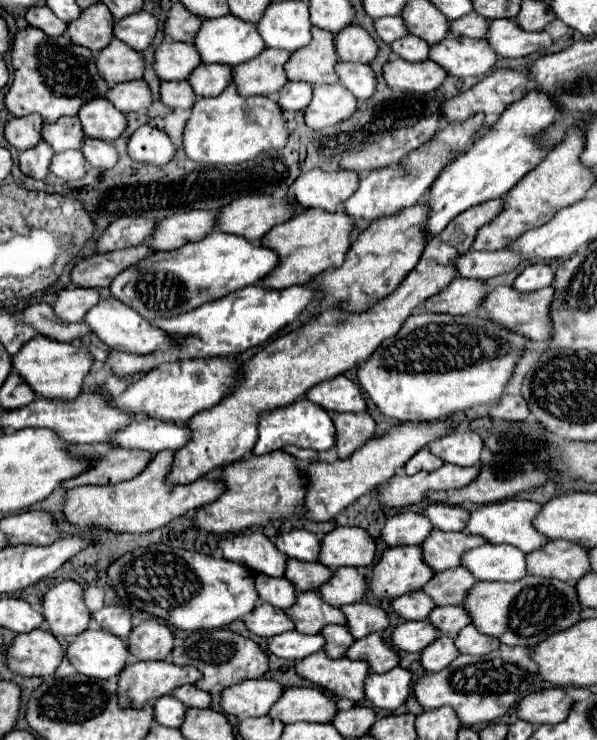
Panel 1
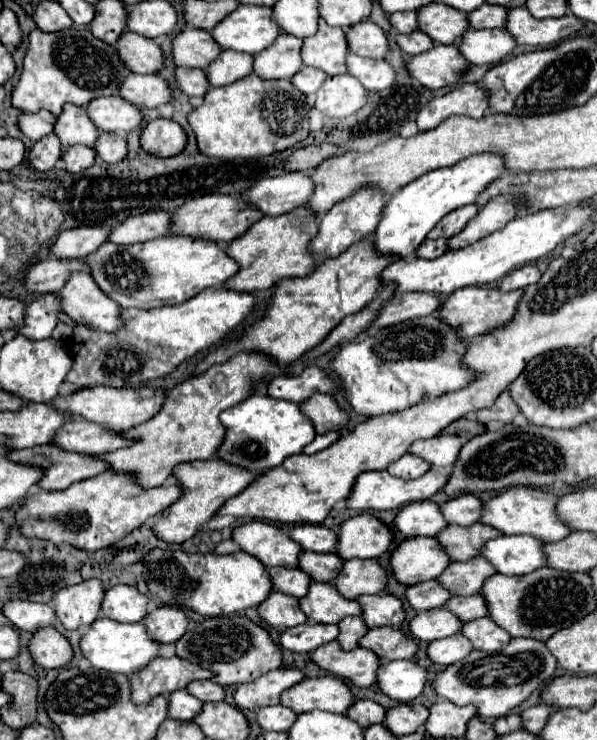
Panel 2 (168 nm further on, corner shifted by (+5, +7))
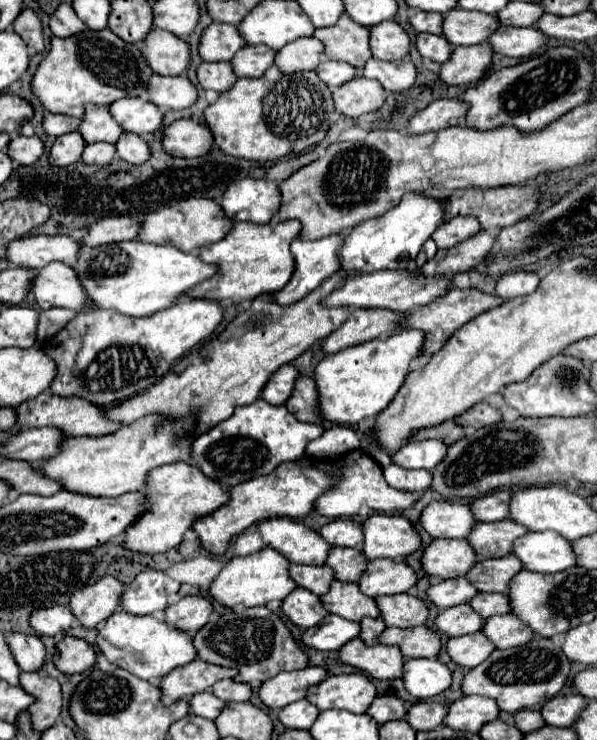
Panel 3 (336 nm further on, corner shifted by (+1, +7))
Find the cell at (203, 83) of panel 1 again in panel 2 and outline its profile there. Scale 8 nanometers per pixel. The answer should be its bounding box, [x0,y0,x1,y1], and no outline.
[208,51,254,87]

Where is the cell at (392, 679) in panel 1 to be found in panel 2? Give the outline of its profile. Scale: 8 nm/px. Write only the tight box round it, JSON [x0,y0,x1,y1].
[378,661,428,703]

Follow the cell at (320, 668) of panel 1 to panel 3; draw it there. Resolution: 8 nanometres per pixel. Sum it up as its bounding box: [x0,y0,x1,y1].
[338,639,404,679]

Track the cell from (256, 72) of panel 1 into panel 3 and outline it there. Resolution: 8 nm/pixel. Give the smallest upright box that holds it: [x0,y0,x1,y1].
[274,37,322,73]

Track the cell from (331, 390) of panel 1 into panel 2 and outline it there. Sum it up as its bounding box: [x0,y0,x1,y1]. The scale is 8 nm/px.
[266,365,336,403]

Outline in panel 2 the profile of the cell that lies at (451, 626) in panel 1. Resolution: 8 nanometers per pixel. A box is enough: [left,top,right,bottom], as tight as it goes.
[444,595,488,623]

